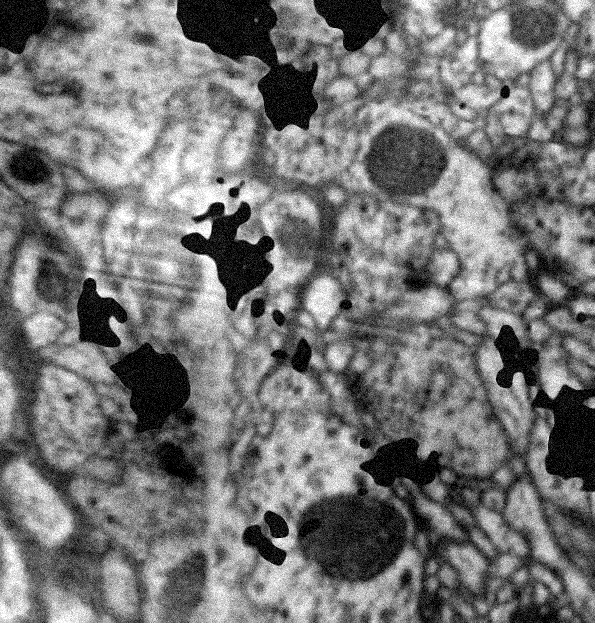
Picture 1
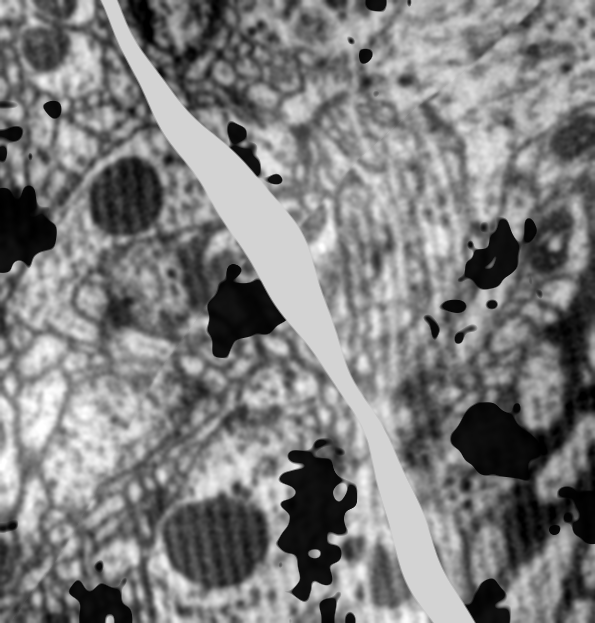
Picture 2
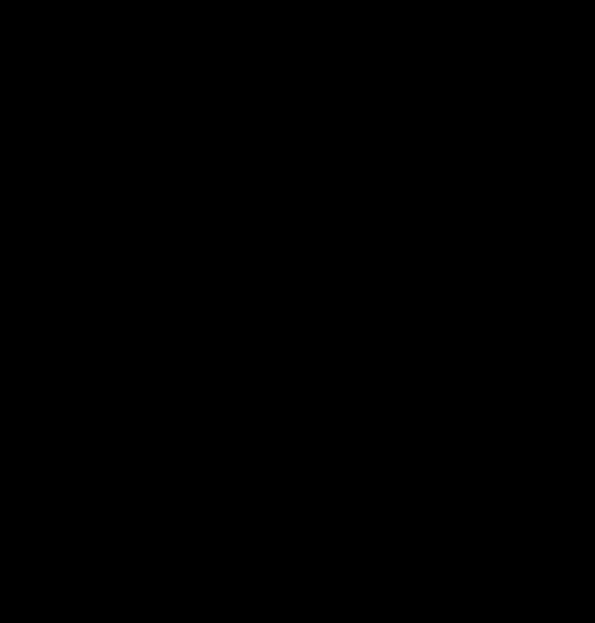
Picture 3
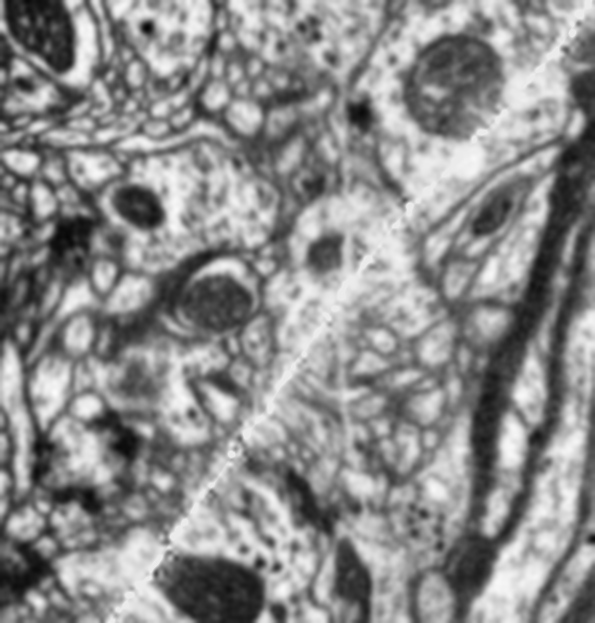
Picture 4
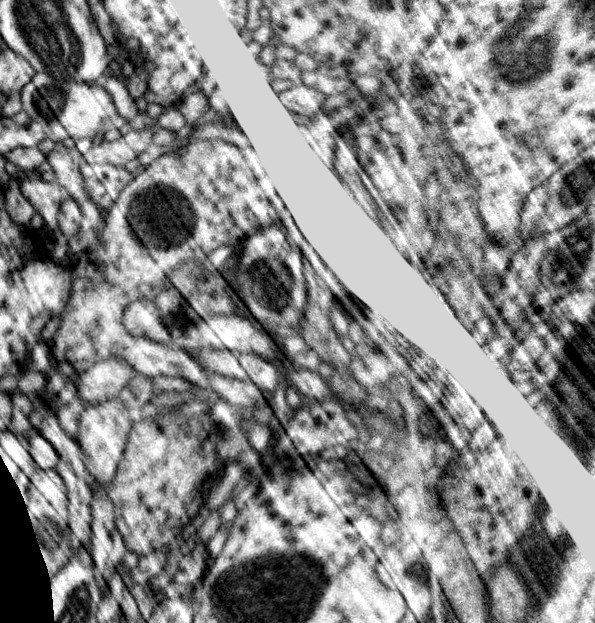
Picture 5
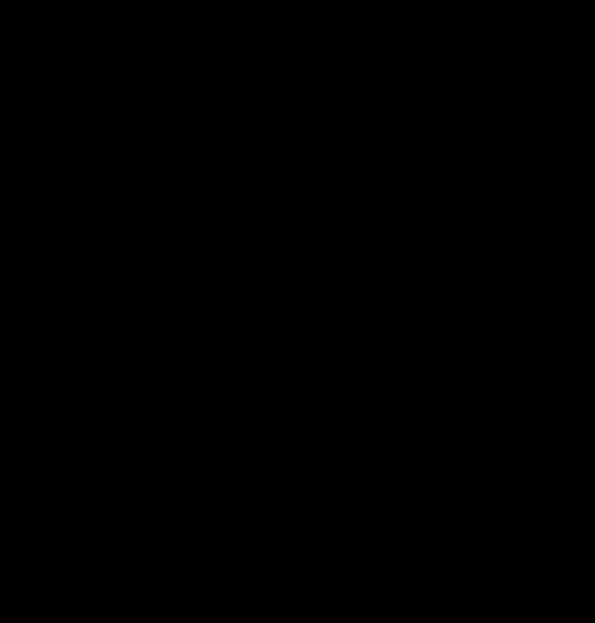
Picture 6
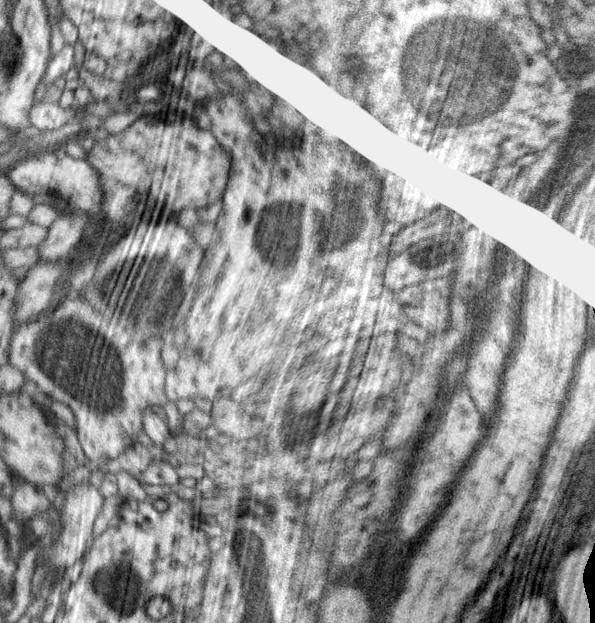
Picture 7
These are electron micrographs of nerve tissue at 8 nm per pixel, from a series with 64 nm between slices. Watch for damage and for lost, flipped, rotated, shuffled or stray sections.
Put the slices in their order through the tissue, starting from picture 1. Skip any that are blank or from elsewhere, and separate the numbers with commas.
1, 2, 5, 4, 7

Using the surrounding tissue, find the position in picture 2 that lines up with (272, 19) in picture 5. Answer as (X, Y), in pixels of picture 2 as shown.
(239, 10)

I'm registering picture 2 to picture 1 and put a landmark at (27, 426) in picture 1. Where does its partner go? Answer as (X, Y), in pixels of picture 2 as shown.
(584, 393)

